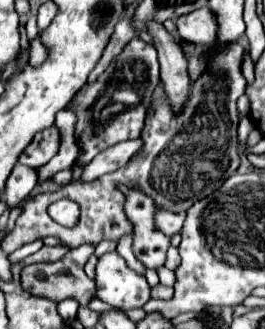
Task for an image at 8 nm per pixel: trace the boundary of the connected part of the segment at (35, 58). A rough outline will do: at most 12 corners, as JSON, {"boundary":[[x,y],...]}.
{"boundary":[[42,32],[30,42],[30,64],[42,64],[48,48],[42,44]]}

